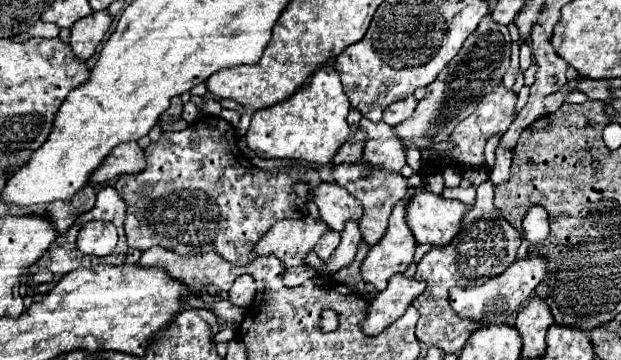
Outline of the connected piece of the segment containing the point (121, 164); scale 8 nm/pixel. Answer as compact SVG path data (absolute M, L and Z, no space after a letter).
M121 143L111 151L111 155L101 163L101 167L93 171L91 183L107 183L125 173L137 175L143 169L145 169L143 149L137 143Z

